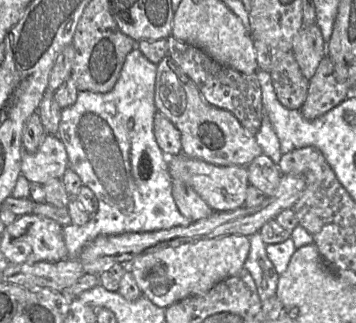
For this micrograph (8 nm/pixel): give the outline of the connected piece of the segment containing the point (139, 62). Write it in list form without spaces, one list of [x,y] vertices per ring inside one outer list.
[[[134,47],[127,54],[119,77],[109,92],[79,91],[76,102],[61,109],[58,136],[66,148],[69,167],[80,177],[82,184],[93,191],[98,201],[97,212],[86,224],[63,226],[69,259],[78,259],[83,248],[99,236],[155,232],[185,227],[191,223],[175,204],[167,156],[159,148],[153,132],[154,116],[157,112],[154,104],[156,69],[157,65]]]

